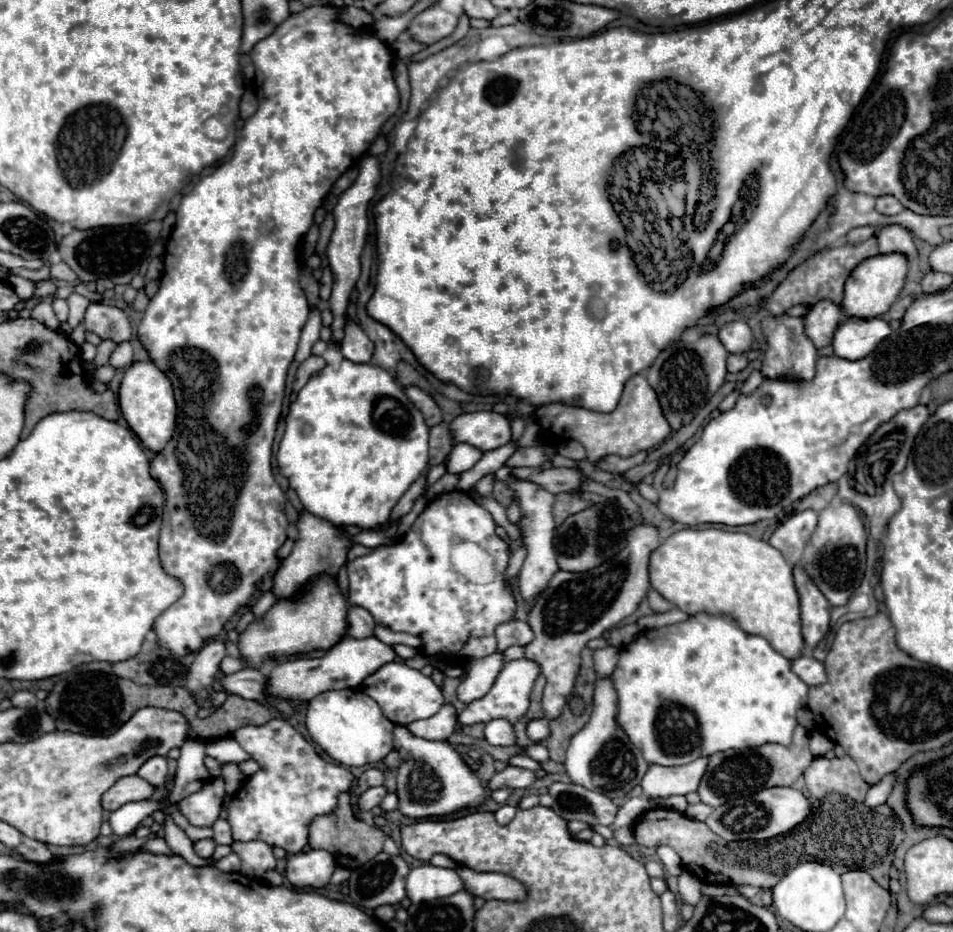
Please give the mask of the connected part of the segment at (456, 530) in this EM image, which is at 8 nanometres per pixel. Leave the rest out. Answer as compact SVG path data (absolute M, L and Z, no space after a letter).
M449 491L425 507L401 541L377 547L371 555L357 557L347 565L349 603L367 609L377 625L421 637L427 655L447 655L459 663L485 657L497 649L495 627L513 619L515 613L511 587L503 579L509 553L509 547L495 535L491 513L477 505L469 493Z

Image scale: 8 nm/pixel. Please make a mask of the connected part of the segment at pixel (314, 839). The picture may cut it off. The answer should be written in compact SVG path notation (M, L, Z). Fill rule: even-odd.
M343 793L343 797L339 797L339 809L331 817L315 817L315 821L311 821L309 847L329 851L341 867L355 869L355 867L363 865L363 861L371 861L371 857L375 857L383 849L387 835L379 827L371 827L371 825L359 821L353 815L353 807L351 807L351 801L347 801L347 797L351 797L351 795Z

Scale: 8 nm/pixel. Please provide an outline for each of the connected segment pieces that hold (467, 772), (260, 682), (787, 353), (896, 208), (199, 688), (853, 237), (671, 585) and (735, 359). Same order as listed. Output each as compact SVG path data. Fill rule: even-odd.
M395 727L395 749L401 753L403 761L397 773L397 797L399 811L409 819L421 817L443 817L463 811L467 807L479 807L489 799L489 791L481 779L463 761L447 741L427 741L411 735L407 727Z
M241 669L233 675L221 677L219 683L221 683L223 691L229 695L263 701L263 687L267 683L267 677L261 675L257 669Z
M779 315L773 319L763 319L763 333L767 337L767 351L763 359L761 373L767 379L801 379L809 381L815 377L817 349L803 333L803 317Z
M885 195L885 197L877 197L875 209L877 209L879 213L883 213L883 215L897 215L897 213L901 213L905 207L903 207L895 197Z
M211 639L207 641L197 653L195 661L191 665L191 673L187 675L187 689L191 693L197 693L199 697L207 697L207 689L213 685L215 675L219 671L221 659L227 655L225 641Z
M857 227L857 229L851 229L851 233L847 233L847 241L849 243L859 243L859 241L865 241L867 237L873 237L877 233L877 227Z
M681 529L665 539L651 555L649 579L655 591L689 615L699 611L731 613L731 617L739 617L739 625L743 625L747 633L767 637L769 645L783 657L793 661L803 653L805 639L801 635L799 593L793 583L793 569L775 547L761 539L755 539L747 533L729 533L721 529Z
M751 351L751 353L745 353L745 355L729 355L729 357L727 357L727 371L729 371L729 373L739 373L739 371L745 369L747 363L753 361L753 359L755 359L755 353L753 353L753 351Z

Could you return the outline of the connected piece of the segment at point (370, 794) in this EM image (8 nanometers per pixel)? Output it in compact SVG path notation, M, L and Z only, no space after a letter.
M371 787L365 793L361 793L361 797L357 799L357 809L359 811L369 811L373 807L377 807L381 803L381 799L387 795L387 789L381 787Z

